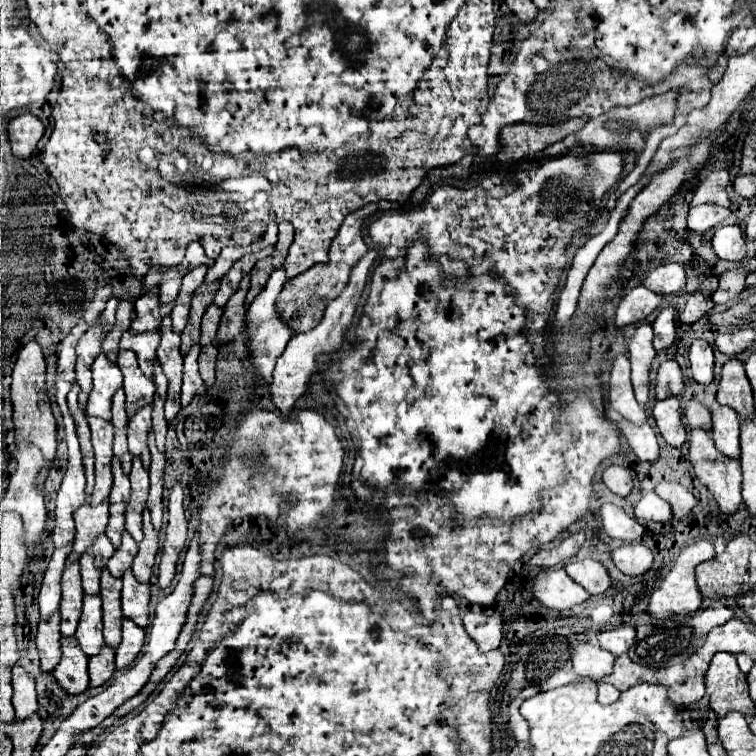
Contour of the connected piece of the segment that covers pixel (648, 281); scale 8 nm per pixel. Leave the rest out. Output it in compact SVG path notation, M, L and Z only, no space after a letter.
M668 263L656 267L644 281L644 287L658 295L668 295L668 293L678 293L686 285L686 271L680 263Z

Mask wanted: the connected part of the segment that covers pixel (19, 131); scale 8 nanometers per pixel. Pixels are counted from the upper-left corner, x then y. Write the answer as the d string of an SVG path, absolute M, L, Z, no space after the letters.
M22 113L8 123L8 137L14 157L28 159L36 149L36 143L44 135L44 125L30 113Z

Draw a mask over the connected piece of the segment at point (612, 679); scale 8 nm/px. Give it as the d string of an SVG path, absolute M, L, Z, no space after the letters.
M624 653L620 657L616 657L616 663L614 663L614 673L604 677L602 679L604 683L610 683L614 685L618 691L624 691L630 687L630 657Z

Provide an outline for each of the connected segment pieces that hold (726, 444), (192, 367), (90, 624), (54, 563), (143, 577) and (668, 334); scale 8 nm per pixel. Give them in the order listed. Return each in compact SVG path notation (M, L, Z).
M720 405L718 409L712 411L712 435L714 435L714 443L716 447L732 459L740 457L740 419L736 415L736 411L732 411L730 407Z
M194 345L190 353L184 357L184 379L182 379L182 407L186 407L192 397L198 393L198 389L204 387L200 373L198 373L198 355L200 345Z
M84 595L84 607L76 629L76 639L80 649L88 657L100 653L104 639L102 639L102 603L98 595Z
M70 547L56 549L50 563L48 563L48 569L46 569L46 575L44 575L44 581L42 581L42 589L40 589L40 597L38 597L42 619L50 619L58 611L60 579L62 579L62 571L64 571L64 565L66 565L66 559L68 559L70 553L72 553Z
M146 509L144 511L144 539L138 545L138 555L134 557L134 565L132 565L132 573L140 583L150 581L156 553L158 553L158 533L154 531L154 527L150 523L150 513Z
M666 307L654 321L654 349L664 351L674 343L676 337L676 309Z

